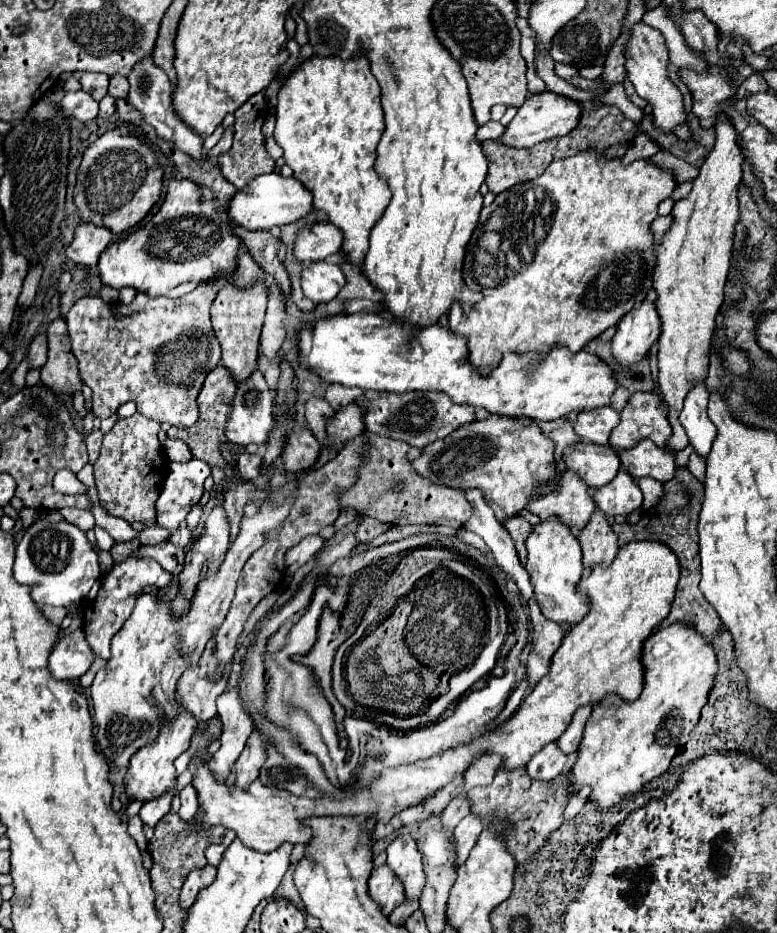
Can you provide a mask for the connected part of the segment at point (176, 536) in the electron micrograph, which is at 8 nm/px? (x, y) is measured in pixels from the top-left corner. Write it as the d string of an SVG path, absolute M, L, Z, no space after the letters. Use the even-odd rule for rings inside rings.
M185 521L179 525L179 531L171 535L171 541L173 541L175 545L189 547L189 543L191 543L191 531L189 531L189 527L187 527L187 523L185 523Z

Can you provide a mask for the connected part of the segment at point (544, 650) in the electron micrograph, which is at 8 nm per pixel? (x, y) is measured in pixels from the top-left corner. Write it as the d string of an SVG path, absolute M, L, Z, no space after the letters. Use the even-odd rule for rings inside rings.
M531 599L527 605L531 611L531 623L533 623L533 637L529 643L531 655L527 655L527 661L525 661L527 683L529 683L529 691L531 691L533 685L549 673L551 657L563 641L563 627L559 623L545 619L545 615L539 611L535 599Z

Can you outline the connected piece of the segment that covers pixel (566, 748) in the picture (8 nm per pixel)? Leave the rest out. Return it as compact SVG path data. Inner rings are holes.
M581 707L581 711L575 711L567 731L557 739L559 747L563 753L573 753L577 751L579 743L581 743L581 735L583 735L583 729L585 729L585 719L589 719L593 707Z

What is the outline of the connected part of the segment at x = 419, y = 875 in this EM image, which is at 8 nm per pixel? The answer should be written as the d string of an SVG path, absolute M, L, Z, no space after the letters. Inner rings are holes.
M399 835L387 847L387 865L397 873L405 885L407 899L419 899L425 885L423 857L413 835Z

